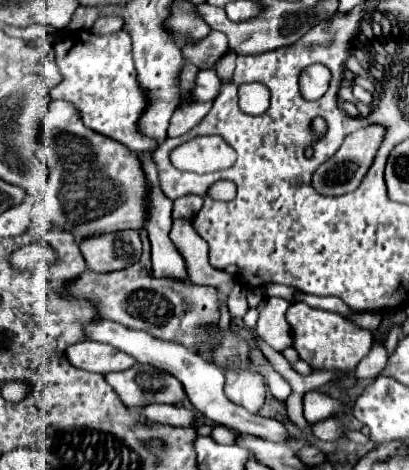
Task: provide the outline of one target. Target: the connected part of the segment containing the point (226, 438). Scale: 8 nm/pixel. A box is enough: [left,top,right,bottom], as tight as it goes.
[212,426,234,444]

